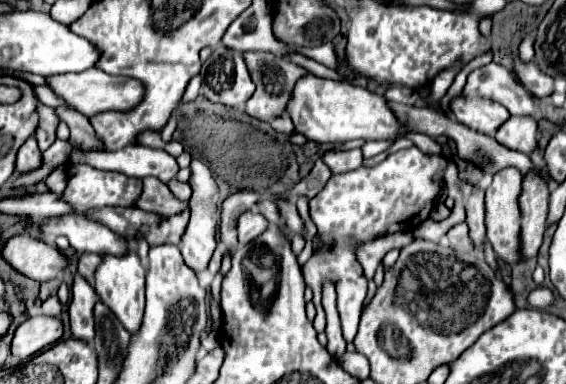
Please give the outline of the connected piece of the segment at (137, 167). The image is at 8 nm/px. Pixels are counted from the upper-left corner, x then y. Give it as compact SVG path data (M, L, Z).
M140 144L126 146L118 152L94 152L94 150L74 148L70 154L70 160L90 164L92 168L98 168L98 170L122 172L126 176L134 176L140 180L146 176L154 176L162 182L168 182L176 178L180 170L178 162L170 154L148 148L148 146L140 146Z

